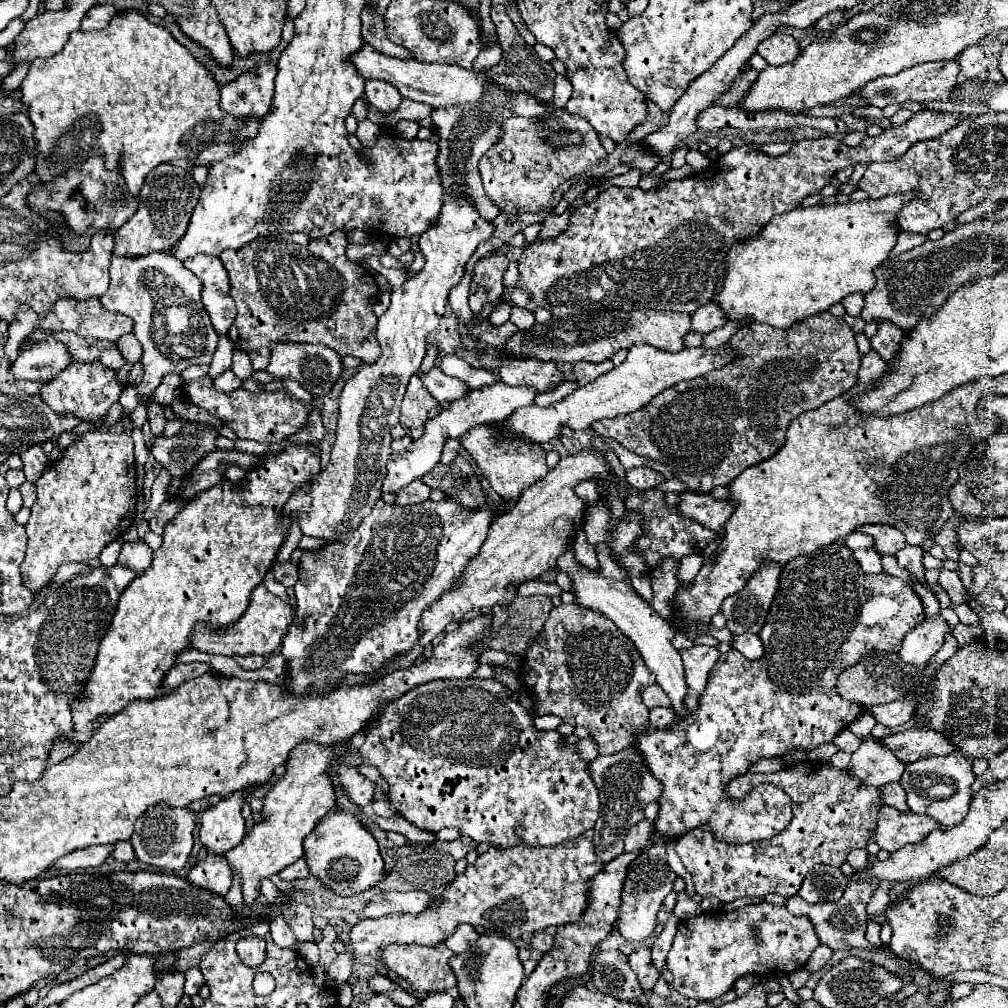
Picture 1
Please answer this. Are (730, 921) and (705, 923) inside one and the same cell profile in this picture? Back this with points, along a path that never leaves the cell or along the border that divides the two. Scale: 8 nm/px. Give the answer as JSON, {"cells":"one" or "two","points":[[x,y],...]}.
{"cells":"one","points":[[717,921]]}

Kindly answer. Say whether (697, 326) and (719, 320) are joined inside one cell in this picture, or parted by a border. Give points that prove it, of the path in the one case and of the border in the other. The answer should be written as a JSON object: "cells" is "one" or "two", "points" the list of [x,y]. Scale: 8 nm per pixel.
{"cells":"one","points":[[708,325]]}

